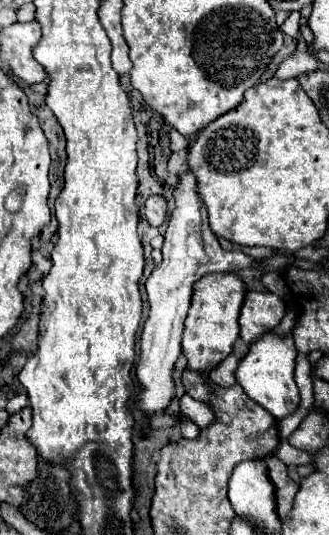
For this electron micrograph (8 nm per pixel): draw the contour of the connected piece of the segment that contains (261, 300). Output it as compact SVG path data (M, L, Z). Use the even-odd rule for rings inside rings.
M248 291L240 311L240 337L246 343L274 331L286 315L284 301L270 291Z

